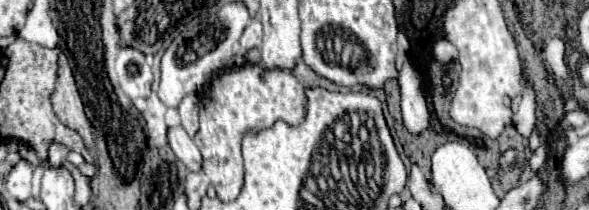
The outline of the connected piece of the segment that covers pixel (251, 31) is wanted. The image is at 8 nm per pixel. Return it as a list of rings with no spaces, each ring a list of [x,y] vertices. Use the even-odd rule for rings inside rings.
[[[252,18],[252,22],[246,26],[242,38],[240,38],[240,46],[244,50],[250,50],[250,48],[258,48],[260,46],[260,40],[262,40],[262,24],[258,18]]]

